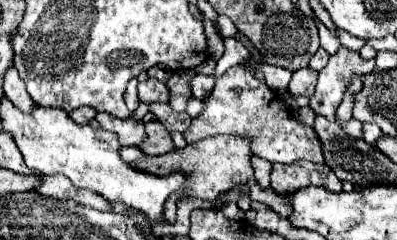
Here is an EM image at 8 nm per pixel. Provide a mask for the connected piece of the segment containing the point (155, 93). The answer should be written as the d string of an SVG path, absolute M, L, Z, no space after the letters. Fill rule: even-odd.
M147 78L145 82L139 82L139 100L145 104L153 102L167 102L169 100L169 90L163 82L155 78Z

